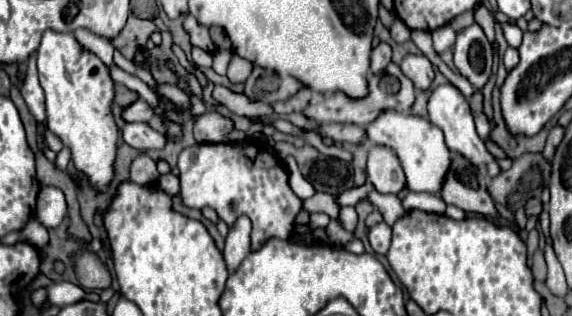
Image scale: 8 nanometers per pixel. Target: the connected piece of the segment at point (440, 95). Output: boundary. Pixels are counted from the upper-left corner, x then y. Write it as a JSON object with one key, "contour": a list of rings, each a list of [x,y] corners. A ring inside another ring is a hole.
{"contour":[[[446,83],[446,85],[440,85],[440,87],[436,87],[432,91],[432,95],[428,99],[428,115],[430,115],[430,121],[444,131],[446,145],[448,145],[448,149],[452,153],[460,153],[472,165],[482,167],[490,179],[496,177],[496,175],[500,175],[500,167],[498,167],[496,157],[486,149],[484,141],[480,139],[480,135],[474,129],[474,119],[472,119],[472,113],[470,113],[470,107],[468,107],[466,97],[454,85]]]}

